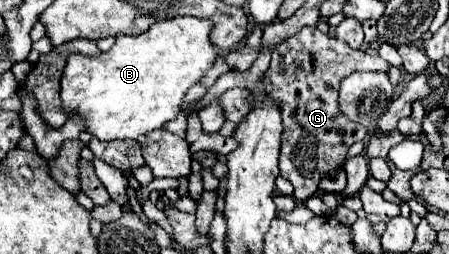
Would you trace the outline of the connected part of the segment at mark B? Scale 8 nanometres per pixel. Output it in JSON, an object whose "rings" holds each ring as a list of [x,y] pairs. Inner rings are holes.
{"rings":[[[174,17],[156,21],[150,29],[138,37],[116,37],[116,43],[110,51],[100,53],[98,57],[70,55],[68,65],[62,75],[62,103],[64,109],[86,119],[86,131],[96,135],[102,141],[112,139],[140,139],[152,129],[160,129],[166,121],[176,119],[186,91],[200,83],[208,69],[218,57],[216,47],[210,41],[212,21],[196,17]]]}

